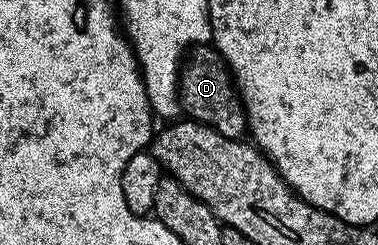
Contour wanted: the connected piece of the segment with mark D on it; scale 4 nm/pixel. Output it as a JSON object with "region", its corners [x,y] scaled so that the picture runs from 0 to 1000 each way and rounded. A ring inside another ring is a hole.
{"region":[[[521,188],[495,216],[476,282],[476,420],[484,453],[524,506],[563,522],[611,571],[638,567],[656,518],[656,478],[646,465],[646,429],[632,388],[619,384],[619,331],[603,261],[582,233],[582,216],[561,188]]]}

